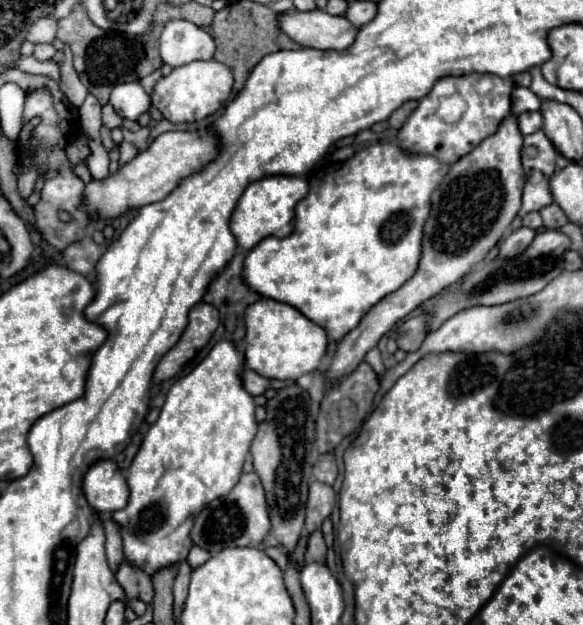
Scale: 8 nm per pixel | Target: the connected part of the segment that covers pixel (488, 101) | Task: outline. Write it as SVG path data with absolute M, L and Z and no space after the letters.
M492 73L444 77L432 87L432 91L416 107L414 115L410 115L410 119L402 125L398 131L398 141L408 151L438 155L438 159L446 159L446 163L456 163L498 129L498 123L510 111L512 91L512 79L502 79Z

